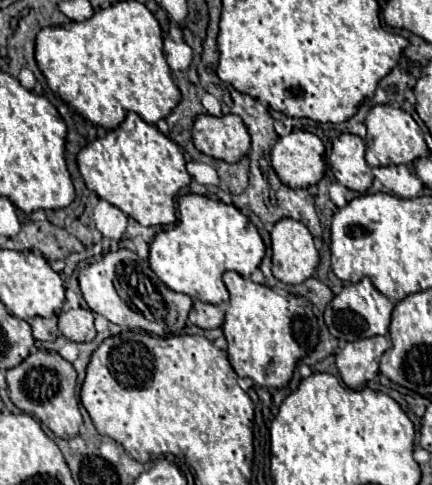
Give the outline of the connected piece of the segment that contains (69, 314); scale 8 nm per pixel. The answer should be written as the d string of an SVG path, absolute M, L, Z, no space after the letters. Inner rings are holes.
M84 308L66 310L58 318L58 330L72 342L90 342L96 336L94 314Z

